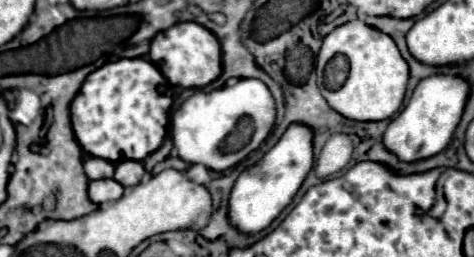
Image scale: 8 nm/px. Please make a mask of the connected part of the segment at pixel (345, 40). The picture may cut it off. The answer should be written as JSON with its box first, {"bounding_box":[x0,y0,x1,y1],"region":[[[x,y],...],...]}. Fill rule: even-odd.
{"bounding_box":[317,20,409,122],"region":[[[359,20],[347,22],[325,36],[319,58],[317,58],[317,68],[321,70],[319,88],[321,88],[321,94],[325,96],[327,104],[349,120],[357,120],[357,122],[385,120],[385,118],[391,118],[403,104],[405,86],[409,80],[407,62],[397,52],[397,46],[393,44],[391,36],[377,32],[377,28],[369,28],[367,24],[363,24]],[[335,54],[347,56],[349,74],[337,90],[329,90],[323,84],[323,68]]]}

